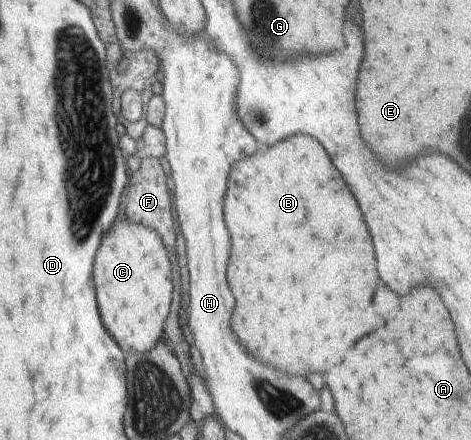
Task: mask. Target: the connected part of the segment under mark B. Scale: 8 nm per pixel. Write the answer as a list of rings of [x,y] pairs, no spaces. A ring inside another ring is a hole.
[[[291,135],[291,139],[285,139],[283,143],[277,143],[273,147],[267,147],[265,151],[257,151],[257,155],[251,155],[249,159],[239,159],[234,163],[229,174],[226,194],[224,197],[223,211],[229,235],[231,235],[232,250],[227,264],[227,283],[235,299],[233,317],[231,317],[231,331],[237,335],[239,343],[247,349],[249,355],[253,355],[257,361],[277,367],[289,375],[323,375],[323,371],[331,371],[355,343],[363,335],[371,333],[371,315],[367,315],[367,307],[371,307],[371,297],[375,295],[375,289],[379,287],[379,277],[375,269],[375,253],[371,235],[365,227],[363,215],[359,211],[359,205],[349,191],[347,183],[331,163],[325,149],[307,135]]]

